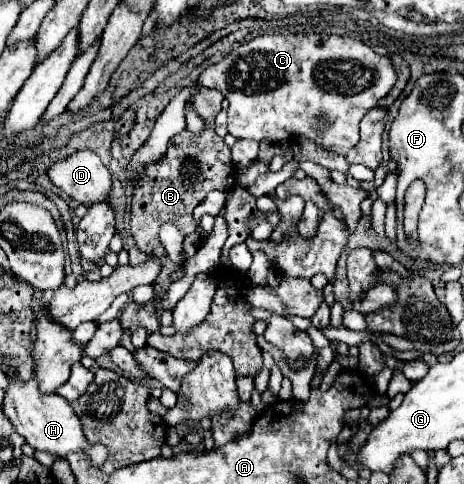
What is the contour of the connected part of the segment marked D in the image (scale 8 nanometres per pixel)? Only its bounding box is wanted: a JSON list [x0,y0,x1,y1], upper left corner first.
[48,151,112,205]

